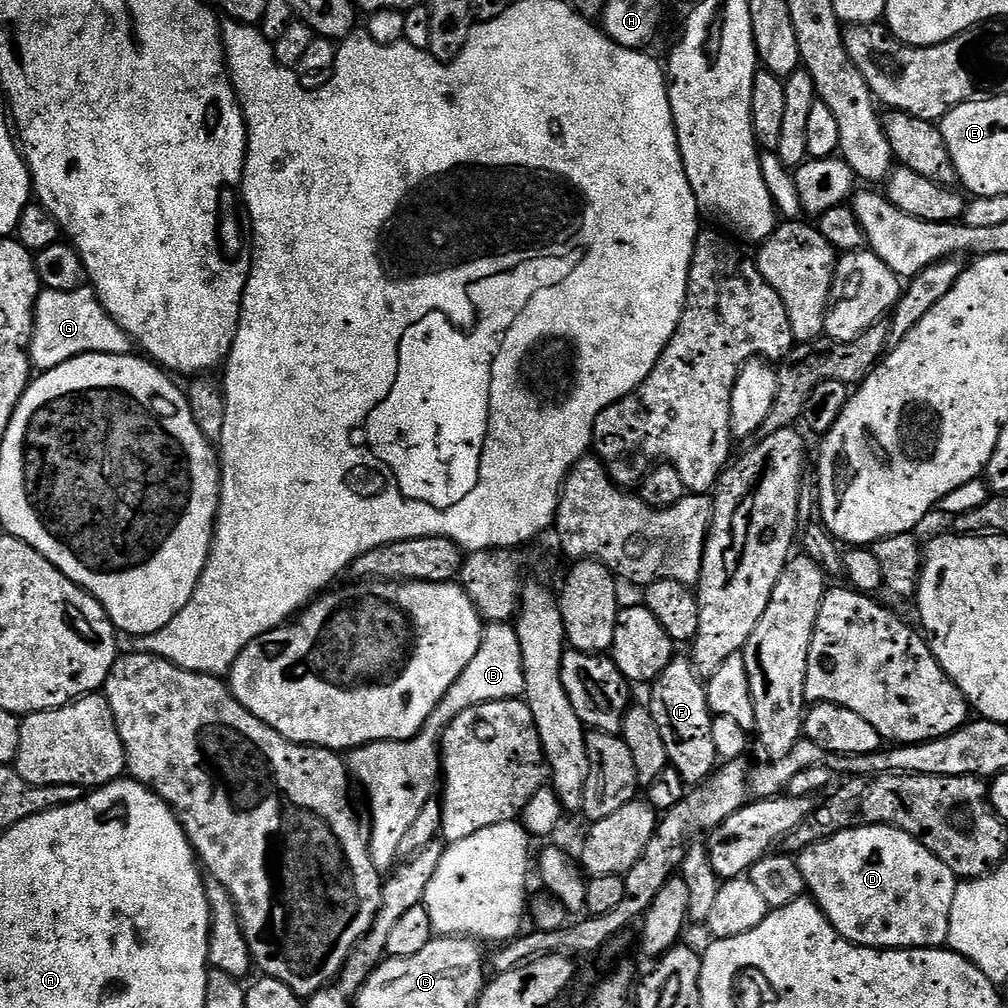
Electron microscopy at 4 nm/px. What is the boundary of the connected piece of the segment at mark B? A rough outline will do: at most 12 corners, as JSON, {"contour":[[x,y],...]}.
{"contour":[[489,623],[478,653],[423,729],[347,753],[372,795],[372,861],[381,874],[433,799],[451,721],[517,699],[516,629]]}

